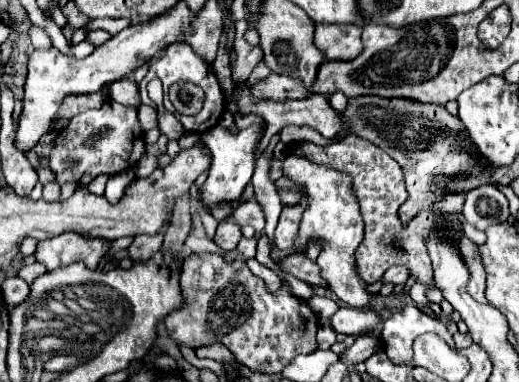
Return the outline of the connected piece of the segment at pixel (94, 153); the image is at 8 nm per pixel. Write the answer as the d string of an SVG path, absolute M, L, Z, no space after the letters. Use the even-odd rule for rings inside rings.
M105 101L105 105L97 111L85 111L79 113L71 119L71 123L55 137L55 145L51 149L51 161L49 169L55 173L55 181L59 185L73 181L81 185L91 183L97 175L115 175L121 171L127 171L129 167L137 165L137 161L145 153L145 143L143 143L143 129L137 119L137 109L135 107L125 107L115 101ZM67 157L81 159L75 169L65 171L63 161Z

